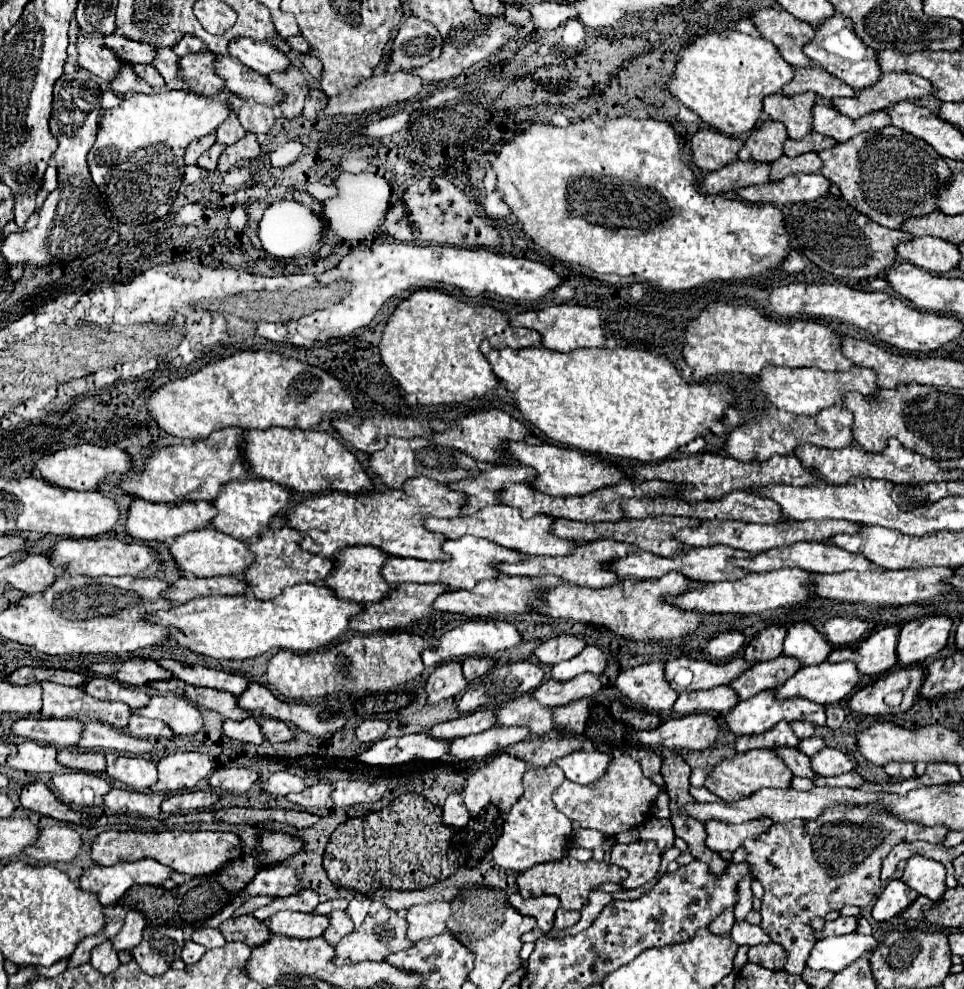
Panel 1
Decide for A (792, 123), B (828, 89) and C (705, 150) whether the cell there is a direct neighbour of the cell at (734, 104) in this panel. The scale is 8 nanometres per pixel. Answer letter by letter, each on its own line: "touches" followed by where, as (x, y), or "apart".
A: touches (766, 96)
B: touches (789, 81)
C: touches (724, 132)

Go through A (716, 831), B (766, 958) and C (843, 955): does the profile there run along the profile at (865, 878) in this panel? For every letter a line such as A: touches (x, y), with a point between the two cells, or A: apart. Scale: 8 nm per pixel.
A: touches (758, 836)
B: touches (784, 949)
C: touches (810, 951)

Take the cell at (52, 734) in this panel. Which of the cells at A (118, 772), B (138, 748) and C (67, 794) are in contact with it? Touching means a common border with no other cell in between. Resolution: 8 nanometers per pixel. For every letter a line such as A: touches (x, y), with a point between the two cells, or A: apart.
A: apart
B: touches (80, 735)
C: apart

